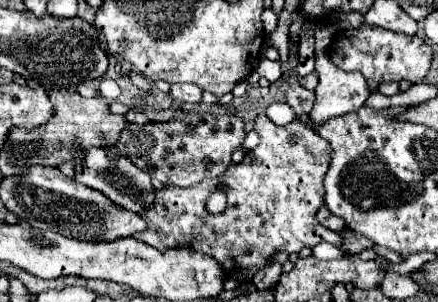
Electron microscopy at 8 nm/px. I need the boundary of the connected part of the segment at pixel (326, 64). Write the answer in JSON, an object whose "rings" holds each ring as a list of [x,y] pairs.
{"rings":[[[317,25],[315,29],[315,71],[319,75],[319,85],[315,89],[315,107],[313,107],[313,113],[309,113],[309,119],[315,123],[315,125],[321,125],[325,123],[327,119],[331,117],[337,117],[337,115],[343,115],[343,113],[349,113],[349,111],[357,111],[359,107],[363,107],[365,99],[371,95],[369,87],[367,87],[367,81],[361,73],[357,71],[343,71],[339,69],[337,65],[333,65],[331,61],[331,55],[329,55],[329,49],[331,49],[331,43],[333,43],[333,25]]]}

